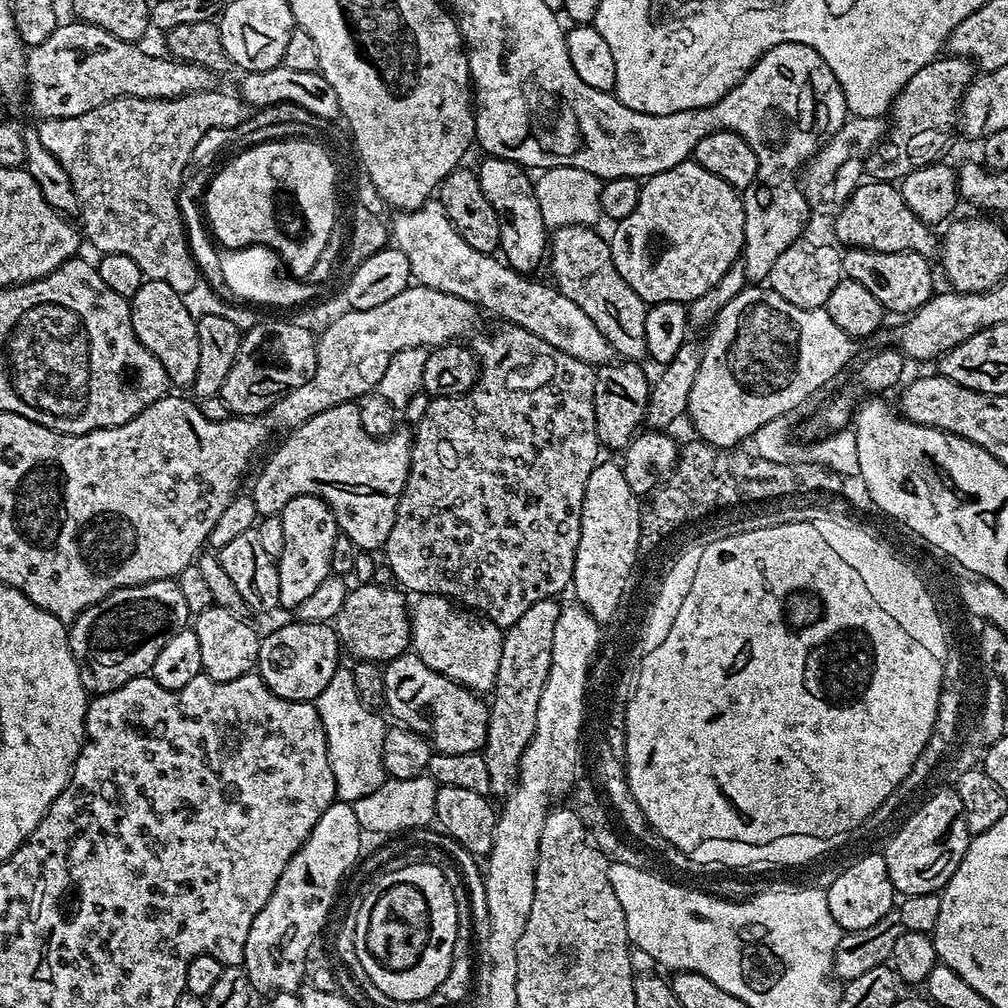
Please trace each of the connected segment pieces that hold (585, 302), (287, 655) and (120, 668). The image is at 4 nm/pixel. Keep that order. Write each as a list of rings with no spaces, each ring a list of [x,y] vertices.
[[[571,224],[555,229],[550,236],[550,264],[554,287],[566,294],[606,334],[613,353],[628,362],[643,361],[649,355],[646,342],[646,316],[649,305],[618,274],[612,261],[612,245],[587,224]]]
[[[291,623],[274,629],[269,636],[261,639],[255,671],[264,679],[264,685],[278,694],[278,698],[315,702],[318,694],[330,686],[330,678],[334,678],[336,669],[341,667],[340,640],[331,623]]]
[[[175,579],[119,588],[94,602],[94,606],[82,610],[68,628],[68,645],[76,659],[85,692],[113,692],[134,678],[149,675],[162,646],[189,624],[186,598]]]

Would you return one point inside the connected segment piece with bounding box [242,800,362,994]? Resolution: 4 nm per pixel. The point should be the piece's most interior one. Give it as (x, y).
(276, 957)

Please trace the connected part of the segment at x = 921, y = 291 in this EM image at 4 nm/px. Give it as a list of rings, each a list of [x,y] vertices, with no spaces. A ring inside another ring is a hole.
[[[848,248],[843,253],[844,276],[847,279],[866,286],[874,298],[889,313],[904,312],[911,314],[917,312],[923,304],[934,294],[932,288],[932,268],[929,257],[917,252],[879,252],[865,248]]]

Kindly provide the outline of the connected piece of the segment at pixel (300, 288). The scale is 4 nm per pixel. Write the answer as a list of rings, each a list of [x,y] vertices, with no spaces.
[[[252,245],[246,248],[224,248],[219,251],[219,258],[229,293],[241,301],[294,306],[312,299],[320,292],[319,285],[292,275],[281,262],[280,256],[266,247]]]

